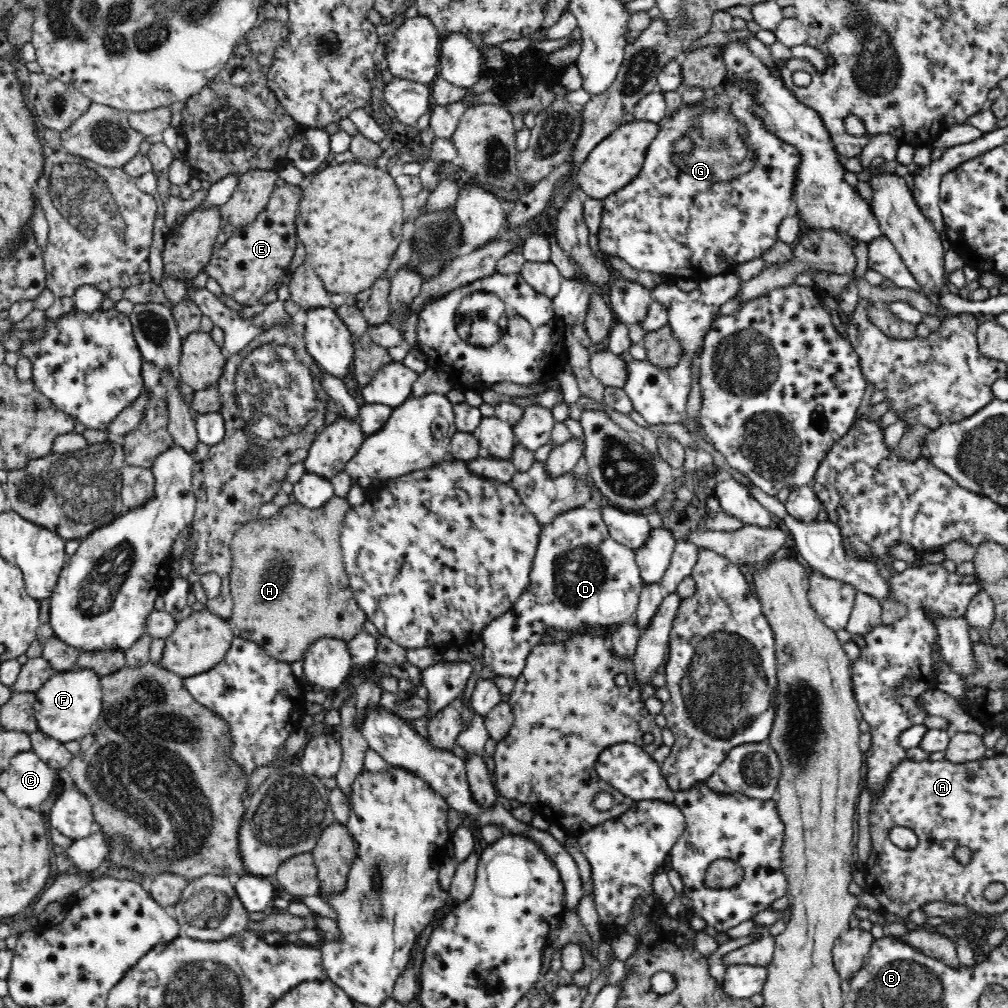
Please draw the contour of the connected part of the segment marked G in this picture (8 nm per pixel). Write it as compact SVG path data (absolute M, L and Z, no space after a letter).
M740 81L736 83L730 83L727 87L726 85L720 85L718 88L714 88L712 91L708 91L705 94L705 98L703 102L700 104L698 108L692 105L682 105L676 112L673 112L671 115L668 115L663 118L663 120L659 123L659 131L658 134L655 136L655 139L648 145L645 161L640 169L638 176L630 184L624 185L618 192L614 192L611 196L608 196L603 201L603 211L602 211L602 218L601 218L601 225L599 231L597 232L598 235L598 246L599 251L598 255L604 259L608 256L615 256L616 258L621 258L629 264L632 268L636 270L645 270L646 272L651 272L654 274L661 274L669 276L669 280L676 281L680 279L684 280L693 280L697 284L704 278L710 278L711 276L722 275L726 272L734 270L738 264L742 264L742 262L748 262L748 260L754 260L754 258L760 258L766 250L770 250L776 242L778 242L778 227L782 224L782 220L784 217L794 213L794 192L795 192L795 182L796 182L796 168L800 164L800 151L796 149L796 147L792 146L792 144L785 143L784 140L780 139L780 137L776 136L776 134L768 131L766 128L766 123L758 117L758 115L754 115L754 111L752 111L752 106L754 106L754 83L748 83L748 81Z

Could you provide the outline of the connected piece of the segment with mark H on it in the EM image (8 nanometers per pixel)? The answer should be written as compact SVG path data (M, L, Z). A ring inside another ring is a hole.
M332 497L322 508L310 509L296 503L293 499L284 507L280 507L275 516L271 518L261 518L256 521L252 520L234 534L231 542L231 555L233 556L231 574L230 574L230 594L233 600L232 616L229 619L230 624L233 625L235 636L239 636L256 644L259 644L265 651L276 660L284 661L285 663L296 662L296 660L303 660L304 654L313 643L322 637L332 637L335 639L342 639L346 642L352 640L360 631L364 630L364 622L367 618L364 611L358 605L358 601L354 599L352 587L348 582L348 573L344 568L344 557L342 557L342 547L340 547L340 532L346 512L352 510L345 498Z

